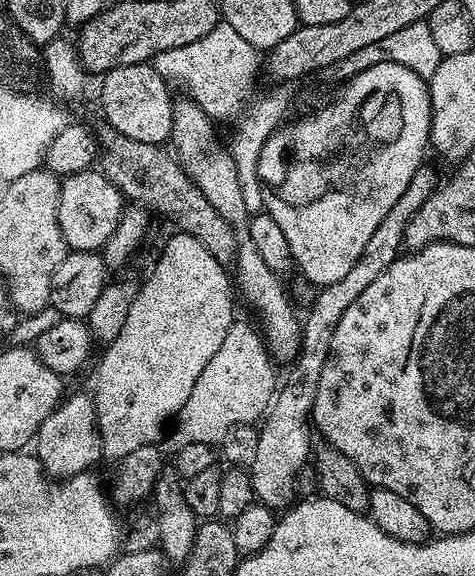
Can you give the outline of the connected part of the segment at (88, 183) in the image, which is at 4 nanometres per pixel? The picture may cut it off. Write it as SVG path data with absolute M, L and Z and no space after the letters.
M95 168L83 169L63 178L58 195L58 227L66 239L69 250L90 251L103 250L104 244L114 235L120 217L126 208L125 198L120 188Z

